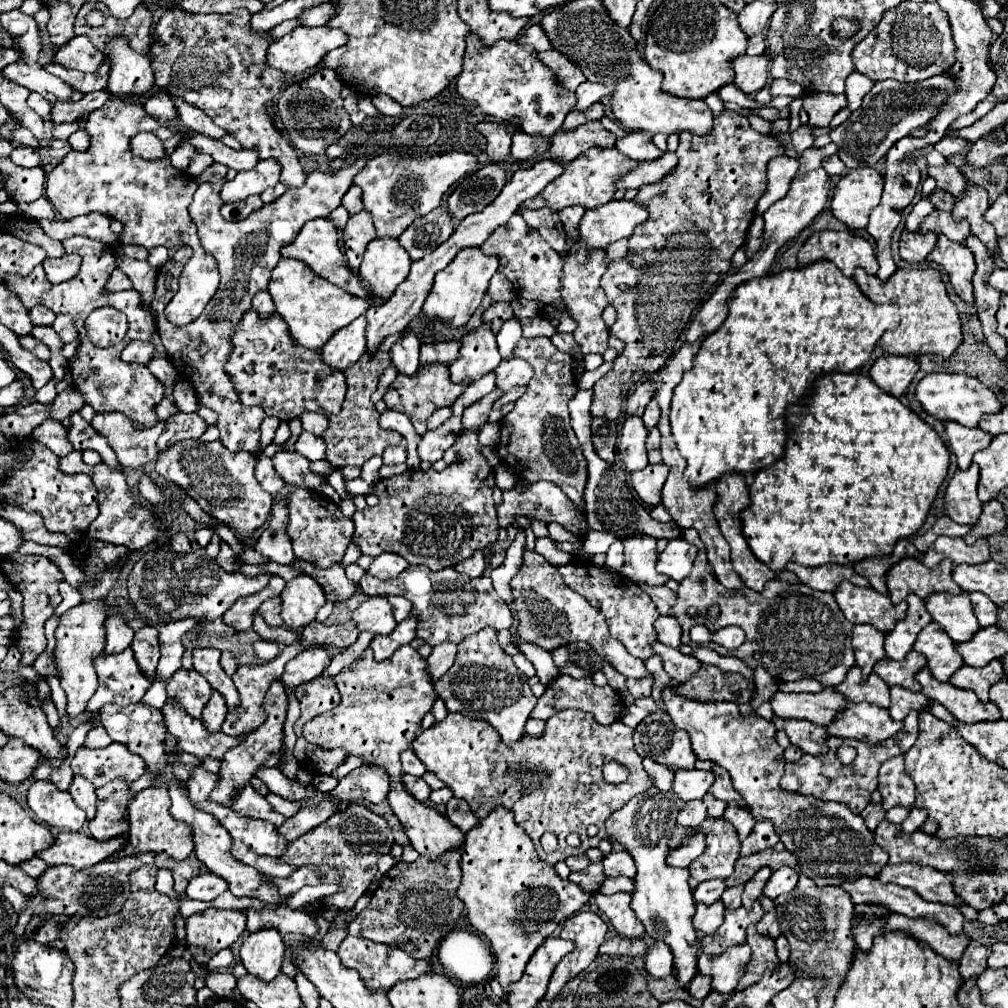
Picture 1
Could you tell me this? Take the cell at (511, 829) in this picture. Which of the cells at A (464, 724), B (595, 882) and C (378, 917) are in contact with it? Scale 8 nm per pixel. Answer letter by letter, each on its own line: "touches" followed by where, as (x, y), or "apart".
A: touches (523, 831)
B: touches (580, 886)
C: touches (459, 885)

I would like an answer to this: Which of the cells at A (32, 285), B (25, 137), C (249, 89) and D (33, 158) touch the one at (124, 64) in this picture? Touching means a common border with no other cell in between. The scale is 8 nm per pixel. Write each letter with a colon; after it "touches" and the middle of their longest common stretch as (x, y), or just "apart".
A: apart
B: apart
C: touches (152, 69)
D: apart

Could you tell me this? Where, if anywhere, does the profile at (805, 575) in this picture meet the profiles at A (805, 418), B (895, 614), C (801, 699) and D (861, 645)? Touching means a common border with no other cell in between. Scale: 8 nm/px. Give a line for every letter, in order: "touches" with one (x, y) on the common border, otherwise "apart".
A: touches (817, 566)
B: touches (852, 584)
C: apart
D: apart

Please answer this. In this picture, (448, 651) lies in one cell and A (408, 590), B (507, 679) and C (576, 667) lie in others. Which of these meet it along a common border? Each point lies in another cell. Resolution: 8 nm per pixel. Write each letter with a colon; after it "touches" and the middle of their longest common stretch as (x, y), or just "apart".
A: touches (445, 642)
B: touches (451, 666)
C: apart

